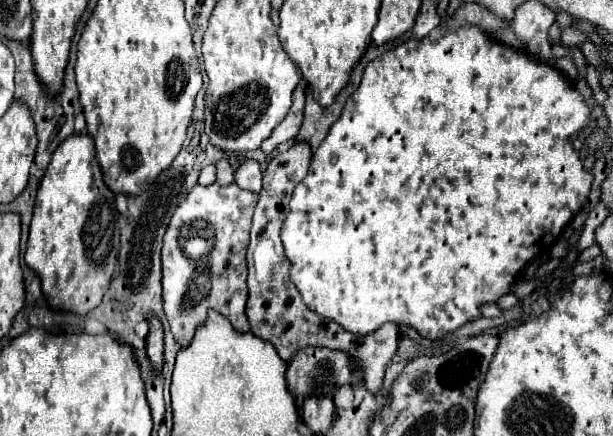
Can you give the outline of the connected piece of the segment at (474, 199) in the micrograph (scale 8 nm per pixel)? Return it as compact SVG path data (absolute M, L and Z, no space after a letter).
M462 28L454 34L432 30L420 42L404 42L372 60L362 74L360 86L346 100L340 120L330 128L328 136L312 156L306 178L296 186L290 200L290 214L282 228L284 254L292 262L292 280L300 290L304 304L316 314L330 318L348 332L370 334L384 322L408 324L424 338L442 338L462 324L480 316L478 306L496 302L514 288L522 268L540 252L554 244L562 228L580 212L590 192L592 174L584 170L578 152L572 148L570 136L576 134L590 116L580 92L570 86L554 68L534 58L494 42L478 28Z

